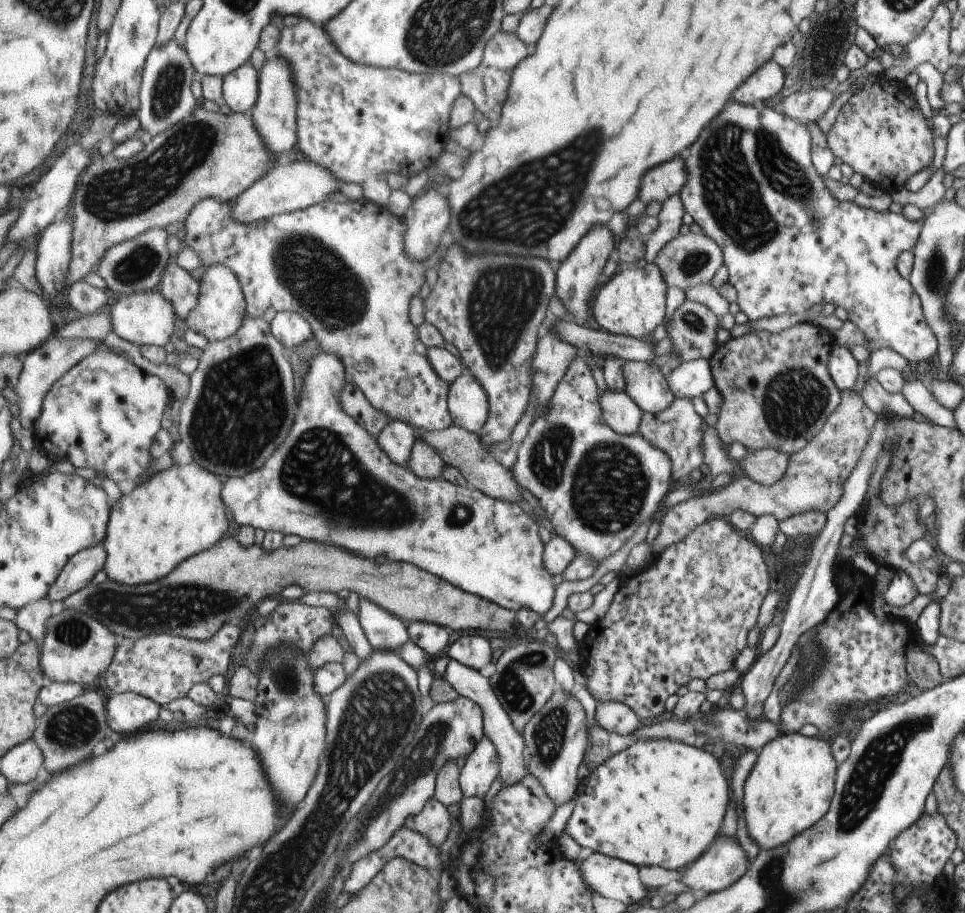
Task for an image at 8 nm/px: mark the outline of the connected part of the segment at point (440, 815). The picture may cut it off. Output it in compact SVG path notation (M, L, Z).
M435 798L435 800L430 800L420 813L409 816L404 826L418 830L419 833L429 837L437 847L447 840L447 834L451 830L451 816L449 816L447 806Z

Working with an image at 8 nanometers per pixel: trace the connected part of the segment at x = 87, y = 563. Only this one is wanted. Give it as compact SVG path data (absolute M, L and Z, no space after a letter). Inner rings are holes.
M105 544L94 546L78 552L73 559L67 563L55 584L50 588L48 596L53 603L62 605L67 603L69 597L78 590L85 588L99 570L104 570L108 559Z

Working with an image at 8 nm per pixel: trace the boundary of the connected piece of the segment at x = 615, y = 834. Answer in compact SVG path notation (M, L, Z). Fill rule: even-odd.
M639 739L595 767L575 792L575 805L565 832L583 852L613 857L633 866L683 870L698 859L719 834L727 806L727 782L717 760L681 741Z

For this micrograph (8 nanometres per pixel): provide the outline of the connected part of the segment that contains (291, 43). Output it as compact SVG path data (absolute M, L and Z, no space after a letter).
M301 22L293 28L284 27L282 29L282 37L279 43L279 52L277 55L285 57L292 64L292 71L298 86L298 95L300 98L298 104L298 145L299 150L305 154L308 159L313 162L322 164L334 177L341 179L345 183L362 184L363 196L367 200L378 204L379 206L387 206L390 201L392 191L388 190L387 182L379 180L381 172L396 172L403 175L413 175L423 172L432 164L439 160L439 156L445 152L447 144L449 144L450 116L457 102L462 95L462 81L460 77L453 75L412 73L401 69L388 69L383 67L371 67L369 65L361 65L359 62L353 62L339 50L338 46L331 40L324 26L313 24L313 22Z

